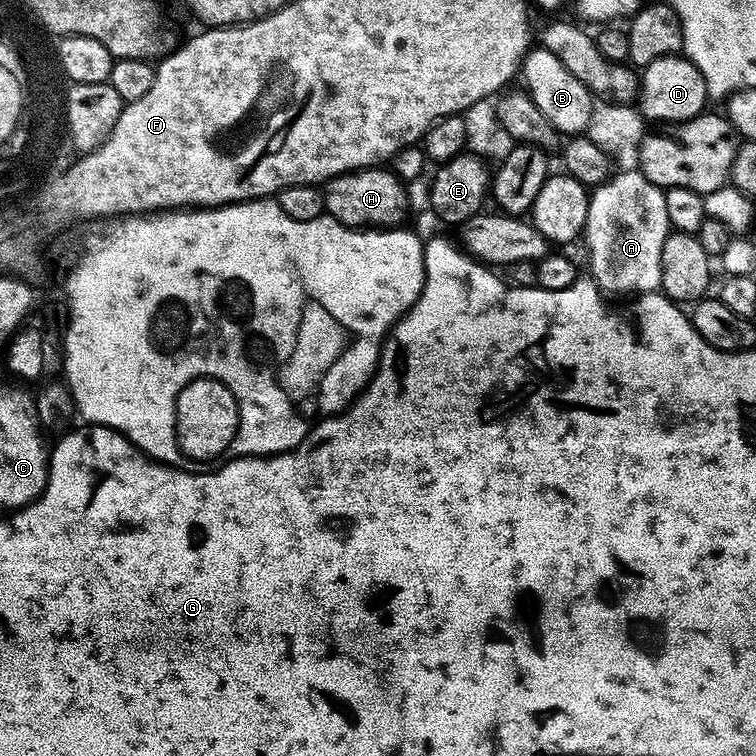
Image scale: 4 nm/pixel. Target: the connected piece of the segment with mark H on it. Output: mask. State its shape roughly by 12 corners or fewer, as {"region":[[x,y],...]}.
{"region":[[384,166],[323,185],[324,211],[347,228],[396,226],[405,185]]}

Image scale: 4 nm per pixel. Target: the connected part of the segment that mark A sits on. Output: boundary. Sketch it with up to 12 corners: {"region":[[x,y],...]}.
{"region":[[639,169],[591,191],[582,240],[601,291],[659,289],[672,228]]}

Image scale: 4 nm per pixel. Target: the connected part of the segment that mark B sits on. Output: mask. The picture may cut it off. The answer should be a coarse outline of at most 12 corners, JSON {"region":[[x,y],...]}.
{"region":[[539,46],[521,63],[525,91],[560,135],[583,135],[593,93]]}

